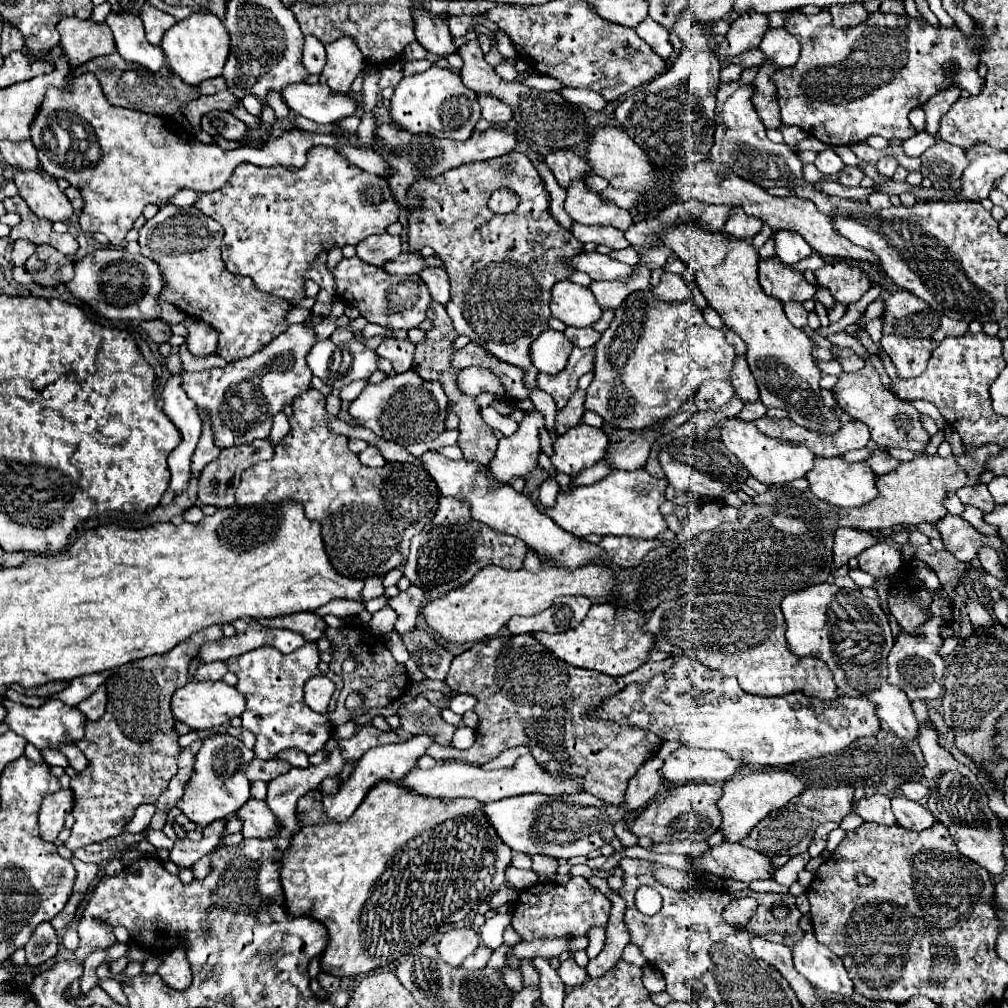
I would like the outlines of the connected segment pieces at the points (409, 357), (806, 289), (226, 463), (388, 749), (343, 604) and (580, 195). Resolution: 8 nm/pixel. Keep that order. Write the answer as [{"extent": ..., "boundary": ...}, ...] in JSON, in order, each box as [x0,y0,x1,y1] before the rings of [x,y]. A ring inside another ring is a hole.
[{"extent":[377,336,415,372],"boundary":[[[385,336],[377,348],[377,354],[381,358],[391,360],[395,372],[407,372],[407,370],[411,370],[411,364],[413,364],[415,344],[409,338],[399,340],[393,336]]]},{"extent":[759,258,817,304],"boundary":[[[777,258],[759,262],[759,284],[767,296],[777,298],[781,304],[813,300],[817,288],[805,280],[805,276]]]},{"extent":[197,438,275,508],"boundary":[[[269,438],[221,450],[219,458],[213,460],[209,466],[205,466],[205,470],[199,476],[199,494],[197,496],[199,496],[201,504],[211,504],[211,506],[217,506],[217,508],[233,506],[235,504],[235,490],[237,490],[237,486],[241,482],[243,470],[247,470],[249,466],[255,466],[257,462],[271,460],[273,452],[275,452],[275,444]]]},{"extent":[323,734,433,822],"boundary":[[[423,734],[423,736],[413,736],[413,738],[409,738],[403,744],[377,746],[377,748],[369,750],[365,756],[359,758],[359,762],[357,762],[351,778],[339,786],[339,792],[333,794],[333,796],[323,796],[325,816],[329,820],[339,820],[339,822],[347,820],[357,810],[357,806],[361,804],[363,796],[371,790],[371,786],[375,782],[381,782],[381,780],[401,780],[401,778],[405,778],[405,774],[411,768],[415,768],[415,760],[419,760],[425,754],[425,750],[431,746],[431,742],[433,742],[433,738],[429,738],[429,736]]]},{"extent":[314,598,365,618],"boundary":[[[335,598],[331,600],[329,604],[325,606],[319,606],[314,612],[322,618],[328,614],[345,618],[351,616],[357,616],[361,610],[365,608],[363,602],[357,602],[357,600],[343,600],[343,598]]]},{"extent":[565,180,633,230],"boundary":[[[573,180],[565,188],[565,210],[571,218],[585,226],[613,226],[617,230],[627,230],[633,218],[627,210],[617,208],[613,202],[601,200],[599,194],[589,192],[581,180]]]}]

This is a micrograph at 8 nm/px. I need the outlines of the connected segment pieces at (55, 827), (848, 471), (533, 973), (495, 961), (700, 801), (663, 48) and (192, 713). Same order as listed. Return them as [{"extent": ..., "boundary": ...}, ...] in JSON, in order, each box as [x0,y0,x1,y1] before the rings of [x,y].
[{"extent":[39,790,73,842],"boundary":[[[59,790],[51,796],[45,796],[45,802],[39,812],[39,834],[47,842],[55,842],[59,832],[65,826],[65,814],[73,808],[73,792]]]},{"extent":[807,456,879,508],"boundary":[[[839,456],[837,458],[815,458],[815,466],[807,474],[807,480],[809,480],[811,492],[819,500],[823,500],[831,506],[859,508],[859,506],[871,504],[879,496],[879,490],[875,486],[875,474],[863,462],[849,464],[849,462],[841,460]]]},{"extent":[517,958,539,986],"boundary":[[[521,958],[517,964],[517,970],[523,978],[523,986],[539,986],[539,972],[535,970],[531,958]]]},{"extent":[487,944,512,969],"boundary":[[[502,944],[499,948],[497,948],[497,950],[493,951],[493,954],[488,961],[487,966],[494,969],[501,969],[505,965],[506,953],[511,947],[512,946]]]},{"extent":[629,782,723,842],"boundary":[[[689,782],[683,786],[675,786],[667,792],[665,798],[653,800],[647,808],[629,822],[629,830],[635,836],[649,836],[653,842],[677,842],[677,840],[705,840],[719,830],[721,814],[717,808],[717,800],[723,790],[719,784],[697,784]]]},{"extent":[635,18,673,60],"boundary":[[[645,18],[637,28],[635,32],[655,50],[655,54],[659,54],[663,60],[667,60],[673,52],[673,46],[669,42],[669,32],[659,24],[655,22],[653,18]]]},{"extent":[171,680,245,732],"boundary":[[[191,680],[173,694],[171,710],[177,722],[187,724],[195,732],[201,732],[213,726],[227,724],[229,718],[233,716],[241,716],[241,712],[245,710],[245,698],[241,698],[241,694],[237,694],[237,690],[233,686],[227,686],[225,682],[193,682]]]}]

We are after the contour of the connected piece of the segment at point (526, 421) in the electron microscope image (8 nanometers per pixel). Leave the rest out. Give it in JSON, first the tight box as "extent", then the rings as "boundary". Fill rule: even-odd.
{"extent":[489,408,545,482],"boundary":[[[533,408],[525,412],[515,434],[499,440],[497,454],[489,464],[497,482],[509,482],[515,476],[527,476],[535,466],[541,452],[539,432],[545,428],[543,414]]]}

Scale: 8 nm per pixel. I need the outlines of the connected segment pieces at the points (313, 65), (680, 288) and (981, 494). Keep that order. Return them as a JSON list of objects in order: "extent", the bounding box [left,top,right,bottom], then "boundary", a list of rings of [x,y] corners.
[{"extent":[303,36,325,74],"boundary":[[[305,36],[303,64],[311,74],[321,74],[325,66],[325,46],[315,36]]]},{"extent":[651,272,691,302],"boundary":[[[665,272],[661,276],[661,282],[659,286],[651,288],[651,294],[661,300],[661,302],[685,302],[691,298],[691,292],[683,280],[683,276],[679,274],[671,274],[671,272]]]},{"extent":[957,484,995,514],"boundary":[[[985,484],[971,486],[971,488],[961,488],[961,490],[957,490],[957,496],[965,506],[975,506],[985,514],[995,510],[995,502],[993,502],[993,498],[991,498]]]}]

